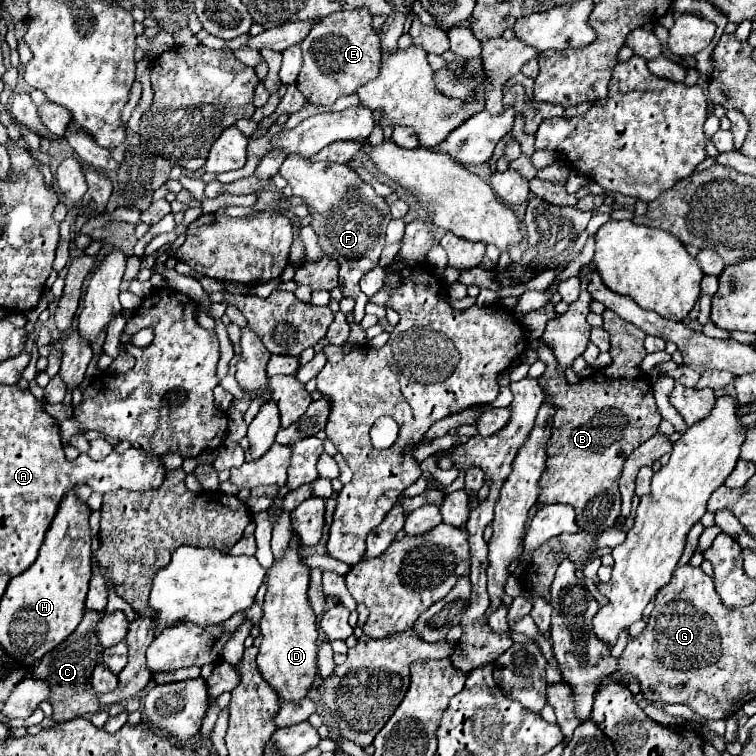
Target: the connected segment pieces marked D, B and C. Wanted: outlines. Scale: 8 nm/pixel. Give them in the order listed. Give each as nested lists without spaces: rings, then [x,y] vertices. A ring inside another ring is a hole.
[[[293,537],[283,559],[275,561],[269,571],[267,595],[263,603],[265,613],[259,623],[263,633],[263,643],[257,655],[257,665],[263,679],[275,689],[279,699],[291,701],[295,705],[307,697],[307,691],[311,689],[315,677],[319,675],[315,613],[307,599],[309,569],[301,563],[297,549],[299,549],[299,539]]]
[[[603,311],[603,329],[611,333],[611,357],[613,363],[605,369],[597,369],[593,375],[581,379],[577,385],[569,385],[565,375],[559,373],[553,353],[543,341],[529,341],[529,349],[545,363],[545,373],[537,379],[539,387],[553,403],[553,425],[547,441],[547,467],[539,479],[539,503],[567,503],[577,513],[577,525],[581,531],[599,533],[615,525],[621,515],[619,477],[625,465],[627,453],[653,437],[661,423],[659,409],[647,375],[639,371],[641,359],[647,355],[643,341],[645,333],[635,325],[623,321],[613,311]]]
[[[85,611],[83,621],[79,627],[51,653],[47,653],[39,667],[31,673],[33,679],[41,679],[51,687],[51,703],[53,703],[53,717],[55,721],[69,721],[79,715],[97,713],[103,705],[97,701],[97,693],[91,687],[91,673],[99,663],[99,641],[95,633],[95,625],[103,619],[103,611]]]

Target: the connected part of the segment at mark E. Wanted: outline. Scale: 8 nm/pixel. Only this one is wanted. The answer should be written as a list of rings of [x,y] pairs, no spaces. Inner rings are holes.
[[[367,7],[327,15],[311,29],[301,47],[303,67],[297,79],[297,89],[313,105],[333,105],[339,97],[351,95],[357,87],[375,79],[381,69],[379,35],[373,29],[373,19]]]

